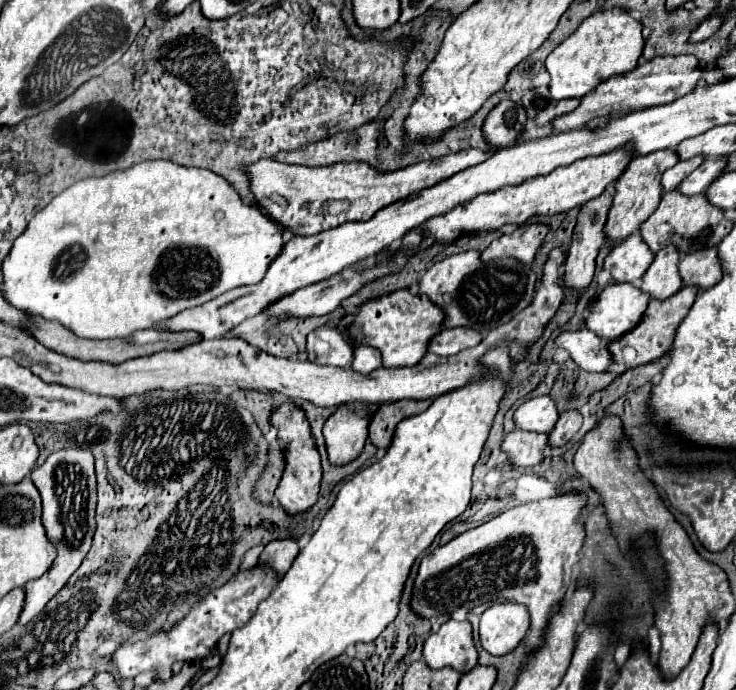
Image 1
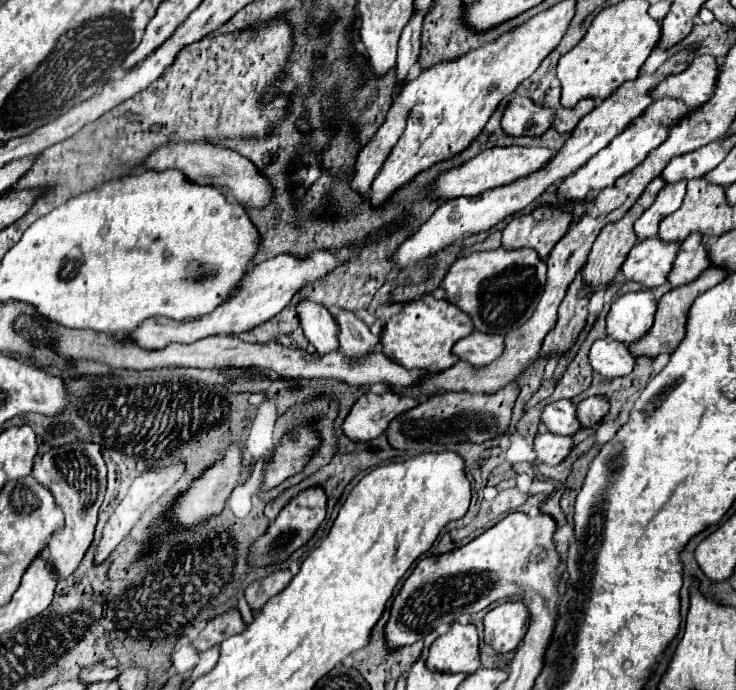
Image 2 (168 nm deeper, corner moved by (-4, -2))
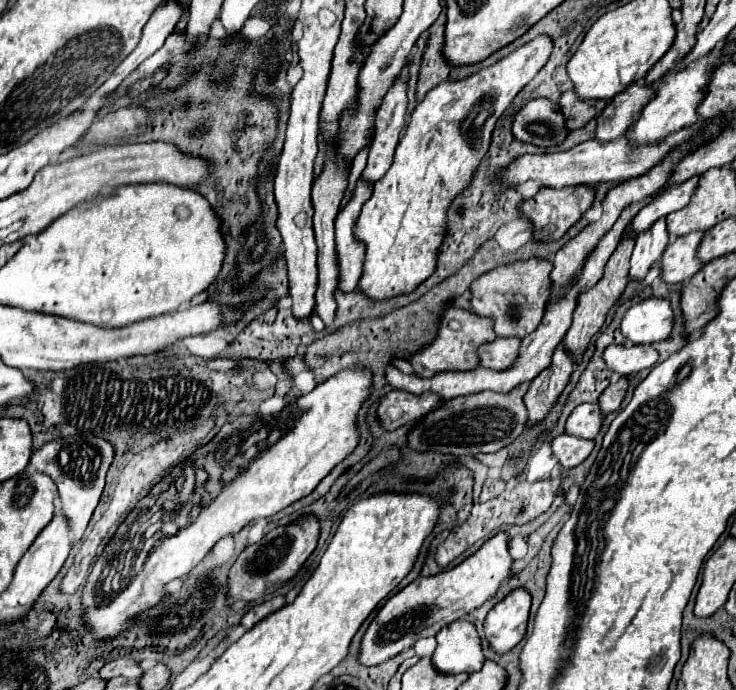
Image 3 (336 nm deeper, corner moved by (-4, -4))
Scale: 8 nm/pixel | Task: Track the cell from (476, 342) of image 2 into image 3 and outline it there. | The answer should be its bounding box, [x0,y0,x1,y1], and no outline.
[480,338,520,370]

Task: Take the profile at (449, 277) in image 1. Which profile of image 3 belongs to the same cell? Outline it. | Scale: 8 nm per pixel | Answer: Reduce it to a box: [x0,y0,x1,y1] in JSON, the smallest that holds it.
[470,258,552,338]

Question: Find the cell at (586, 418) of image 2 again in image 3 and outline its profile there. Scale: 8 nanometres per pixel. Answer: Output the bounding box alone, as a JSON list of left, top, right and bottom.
[598,376,628,414]

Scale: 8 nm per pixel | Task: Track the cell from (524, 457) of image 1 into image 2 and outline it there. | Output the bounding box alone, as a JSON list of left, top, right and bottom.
[534,432,572,466]

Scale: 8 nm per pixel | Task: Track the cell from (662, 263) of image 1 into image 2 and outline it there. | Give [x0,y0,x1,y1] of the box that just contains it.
[668,234,710,288]

